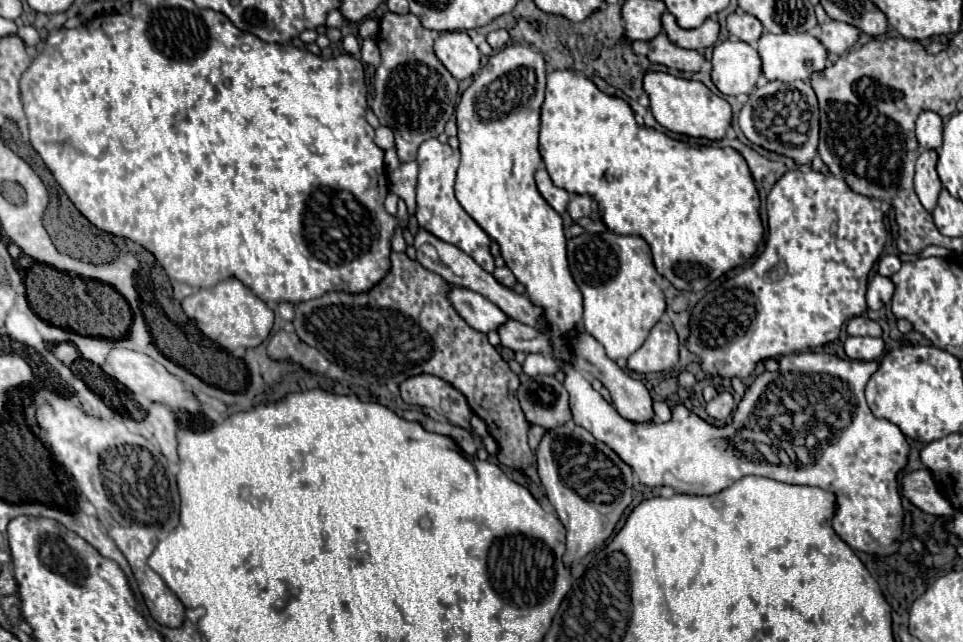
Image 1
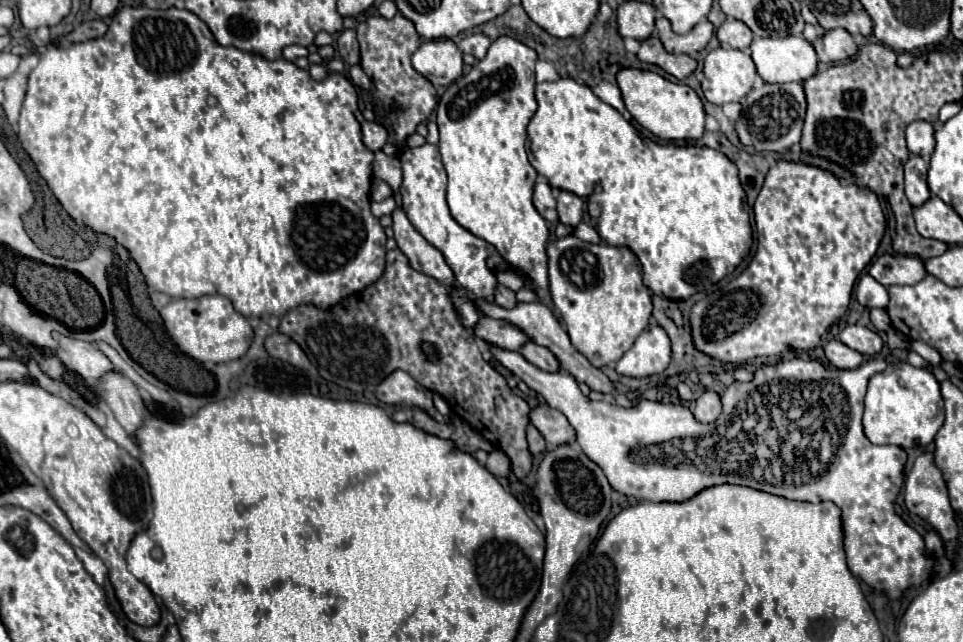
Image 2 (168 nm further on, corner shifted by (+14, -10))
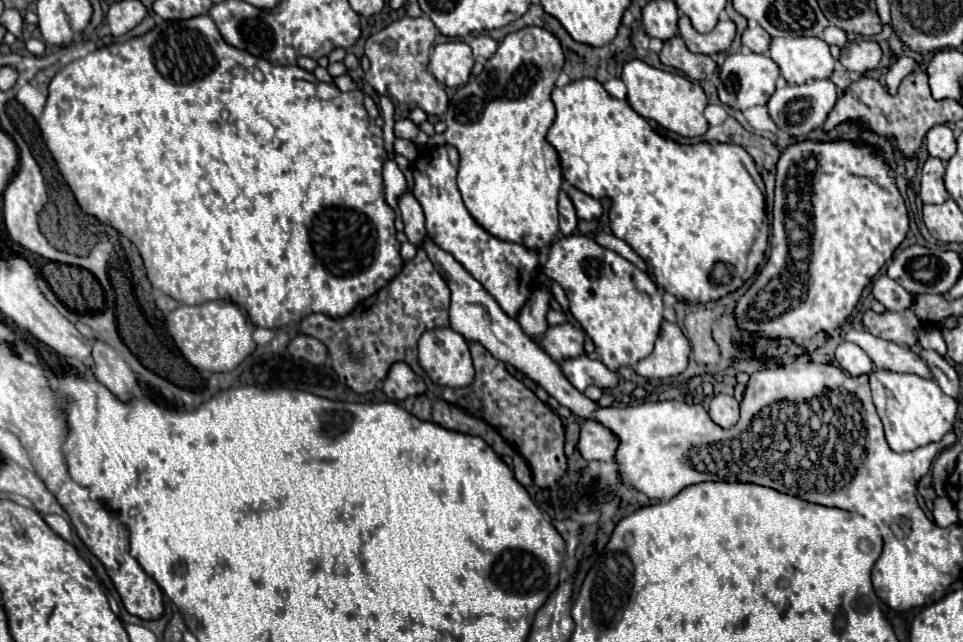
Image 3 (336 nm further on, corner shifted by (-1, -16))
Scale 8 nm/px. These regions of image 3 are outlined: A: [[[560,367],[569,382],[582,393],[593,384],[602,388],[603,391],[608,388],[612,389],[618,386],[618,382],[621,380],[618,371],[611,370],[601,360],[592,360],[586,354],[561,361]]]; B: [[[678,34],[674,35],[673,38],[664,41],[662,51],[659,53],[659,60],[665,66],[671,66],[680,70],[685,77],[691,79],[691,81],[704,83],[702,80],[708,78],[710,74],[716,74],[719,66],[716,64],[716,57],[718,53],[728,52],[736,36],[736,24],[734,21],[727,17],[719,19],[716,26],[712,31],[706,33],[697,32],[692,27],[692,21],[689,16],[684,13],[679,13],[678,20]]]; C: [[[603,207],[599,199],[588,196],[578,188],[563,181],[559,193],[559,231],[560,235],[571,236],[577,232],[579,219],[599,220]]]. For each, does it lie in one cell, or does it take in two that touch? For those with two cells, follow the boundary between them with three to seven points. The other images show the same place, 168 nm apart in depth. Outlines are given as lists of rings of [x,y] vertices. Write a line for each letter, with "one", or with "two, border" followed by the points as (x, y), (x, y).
A: one
B: two, border (678, 33), (691, 51), (714, 56)
C: two, border (561, 191), (572, 202), (578, 219)

